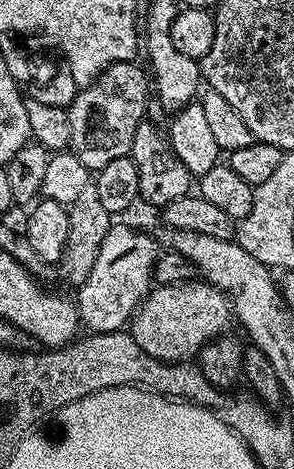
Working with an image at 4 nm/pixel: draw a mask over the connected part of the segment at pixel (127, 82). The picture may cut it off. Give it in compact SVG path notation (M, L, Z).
M136 61L111 64L90 86L78 89L73 103L68 103L67 109L71 120L71 136L69 146L72 153L83 160L90 172L96 172L108 164L110 160L124 158L132 151L135 140L135 128L146 121L147 111L151 101L151 78L144 65L137 66Z

